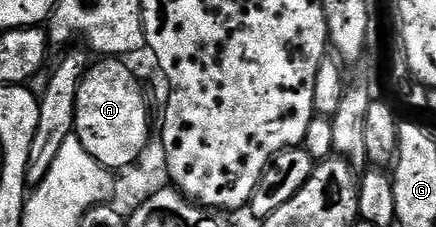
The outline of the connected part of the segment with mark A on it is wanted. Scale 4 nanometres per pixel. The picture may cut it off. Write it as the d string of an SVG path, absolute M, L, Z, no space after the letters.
M101 58L90 67L85 77L81 80L79 94L75 102L75 134L79 142L83 142L83 150L95 158L104 168L120 170L125 166L131 166L139 154L151 141L149 134L149 112L151 105L144 100L142 81L125 65L121 58Z

